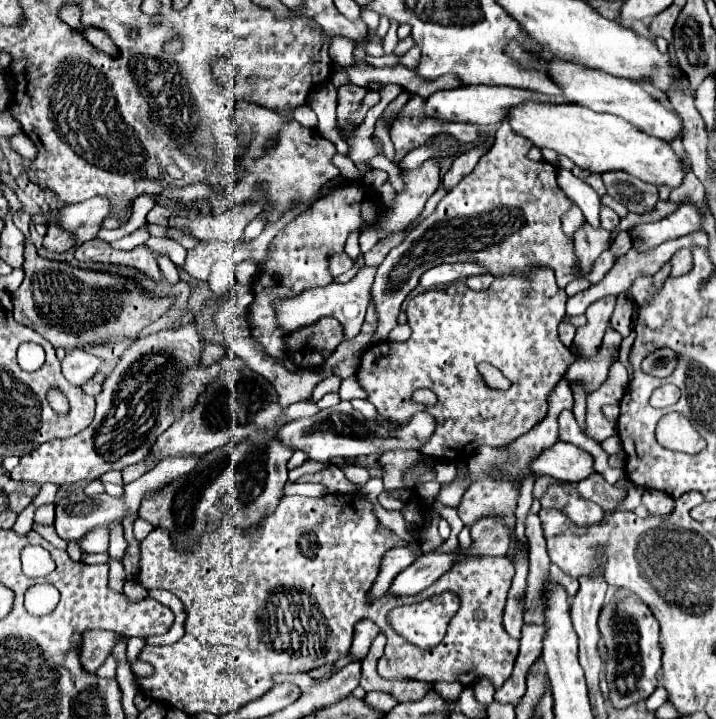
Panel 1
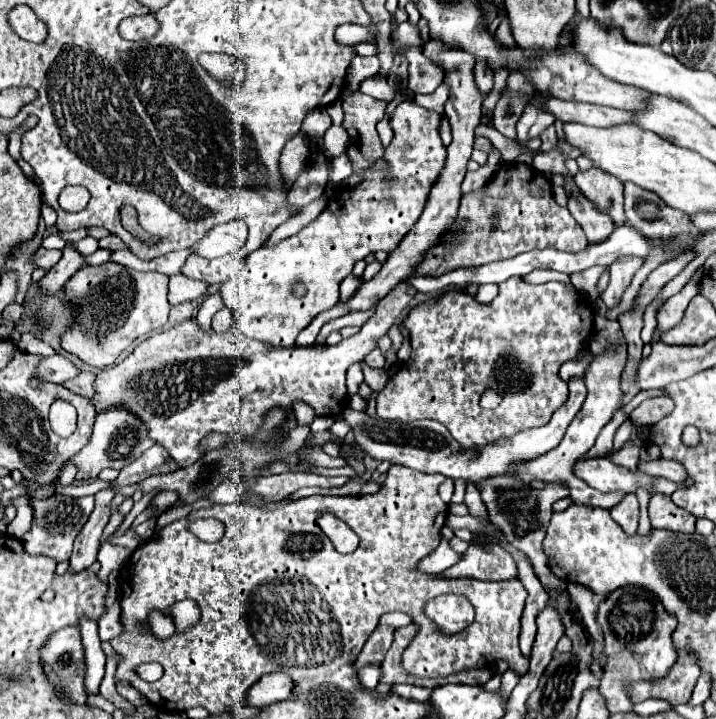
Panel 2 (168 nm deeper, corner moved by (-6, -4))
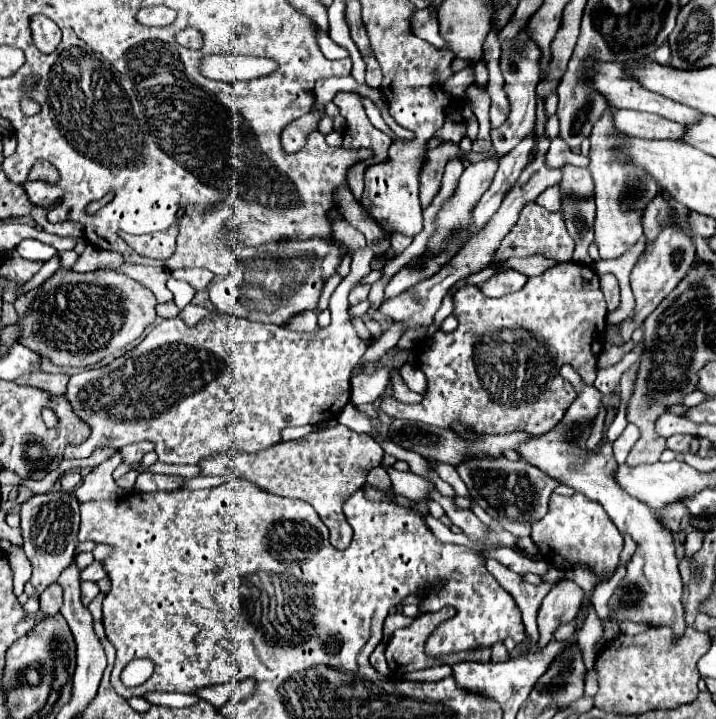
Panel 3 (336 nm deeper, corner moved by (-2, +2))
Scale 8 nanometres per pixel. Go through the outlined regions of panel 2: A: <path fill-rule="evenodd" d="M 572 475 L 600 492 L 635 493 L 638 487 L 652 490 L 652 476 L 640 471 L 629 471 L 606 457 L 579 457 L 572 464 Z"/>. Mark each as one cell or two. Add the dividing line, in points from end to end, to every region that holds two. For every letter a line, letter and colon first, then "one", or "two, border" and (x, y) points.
A: one

